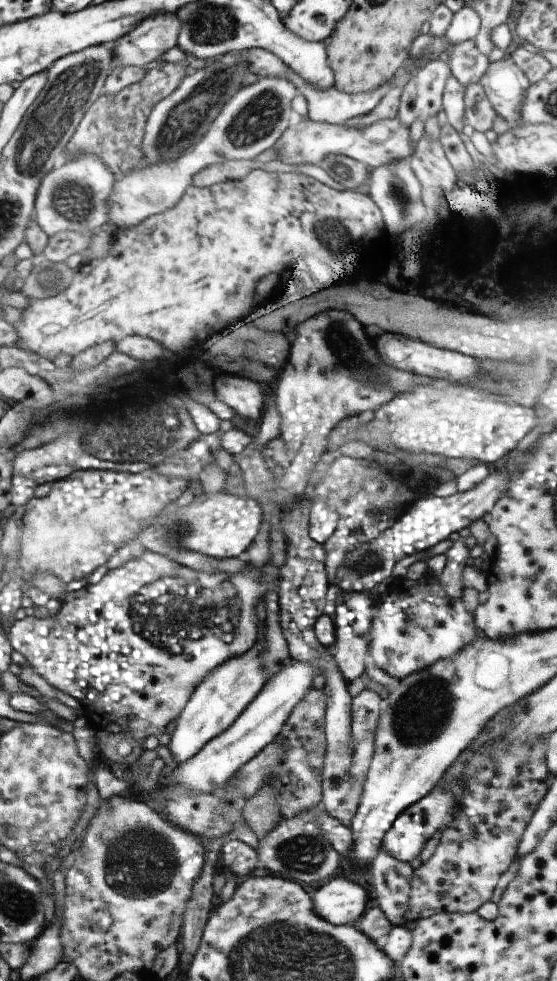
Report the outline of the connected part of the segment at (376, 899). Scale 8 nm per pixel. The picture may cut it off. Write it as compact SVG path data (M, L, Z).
M385 854L373 857L367 870L373 878L368 887L370 903L379 908L393 927L406 928L408 918L405 914L414 870L409 863L387 858Z

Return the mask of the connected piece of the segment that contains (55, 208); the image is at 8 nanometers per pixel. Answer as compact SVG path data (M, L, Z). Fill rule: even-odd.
M97 155L68 157L62 167L42 176L34 200L33 219L48 237L59 231L91 234L99 229L99 224L108 222L105 200L114 182L107 165Z

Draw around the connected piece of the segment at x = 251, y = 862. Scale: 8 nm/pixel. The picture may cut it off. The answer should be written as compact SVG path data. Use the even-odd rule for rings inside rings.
M226 838L220 850L221 862L228 874L245 876L257 867L258 858L254 848L244 842Z

